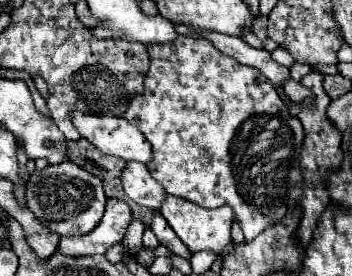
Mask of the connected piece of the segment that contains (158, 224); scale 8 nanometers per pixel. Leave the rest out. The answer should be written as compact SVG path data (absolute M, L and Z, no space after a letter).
M160 213L154 215L150 229L156 233L160 245L168 247L174 255L180 255L180 257L184 257L184 259L190 259L190 257L192 257L192 253L180 243L180 239L176 239L176 235L172 235L172 227L168 227L168 223L164 223L164 217L162 217Z

